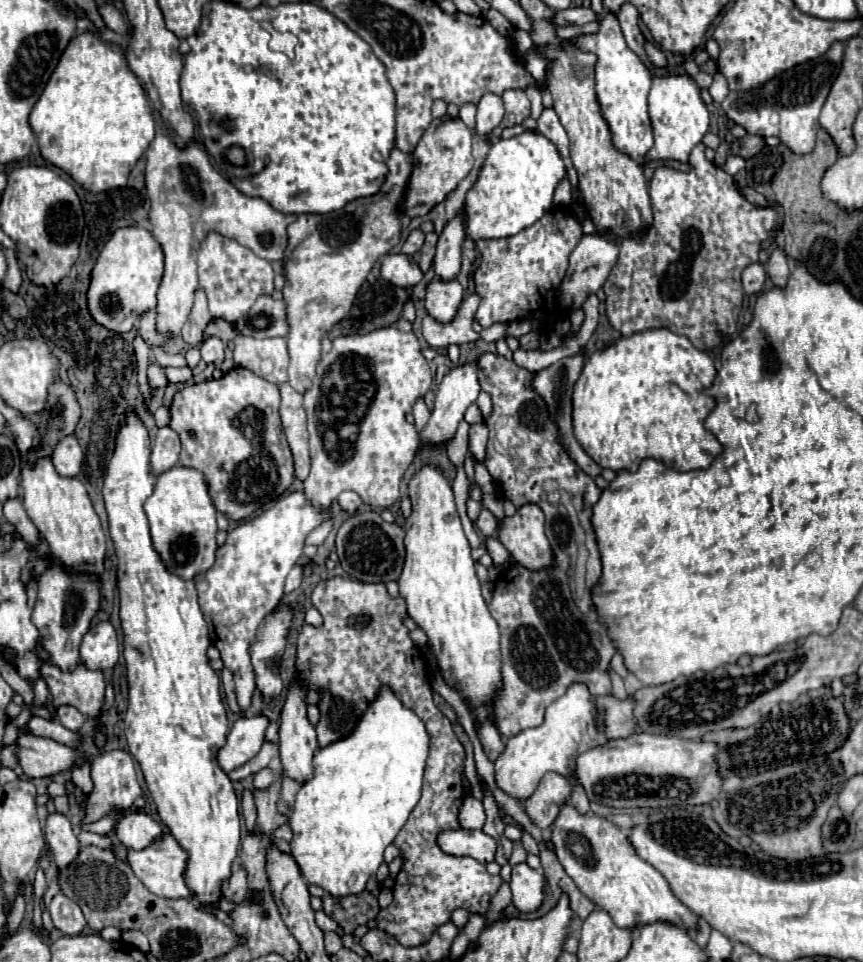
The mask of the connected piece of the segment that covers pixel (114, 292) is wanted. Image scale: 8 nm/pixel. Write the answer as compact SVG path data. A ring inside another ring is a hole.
M142 227L116 229L112 239L104 245L88 289L88 309L92 317L106 329L126 333L132 329L136 317L128 313L144 313L156 307L156 291L164 275L164 251L156 237Z

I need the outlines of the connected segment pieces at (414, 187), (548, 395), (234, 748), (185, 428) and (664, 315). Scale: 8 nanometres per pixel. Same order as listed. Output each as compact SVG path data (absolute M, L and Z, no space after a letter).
M444 115L440 119L434 119L426 129L426 133L422 135L420 143L416 145L412 157L414 157L414 171L410 177L402 213L406 213L408 217L418 217L418 215L426 215L438 203L442 203L446 195L454 191L456 185L472 171L474 167L472 131L460 117Z
M580 351L580 353L572 355L572 357L564 357L564 359L560 359L560 361L556 361L554 365L550 365L550 367L534 373L532 385L534 385L534 389L544 397L544 401L546 401L546 405L548 405L548 409L550 409L550 413L552 413L552 417L554 417L558 429L560 429L562 441L564 441L566 449L570 451L572 459L584 469L584 473L588 473L590 477L598 477L598 475L602 473L602 469L582 451L582 447L578 445L578 441L576 441L574 435L572 435L572 389L574 389L574 383L576 383L576 379L578 379L580 371L582 371L582 365L584 365L584 351Z
M256 715L256 717L240 717L230 733L224 749L218 753L218 763L224 769L224 773L234 771L236 767L244 765L248 759L256 757L266 735L268 717Z
M234 367L220 379L210 379L204 383L196 383L190 387L180 389L174 395L170 413L172 421L170 427L180 435L182 441L182 453L180 463L200 469L208 477L208 487L212 493L212 501L218 507L218 511L226 513L228 519L238 521L266 503L278 499L294 481L294 461L292 451L288 447L280 415L280 393L278 387L260 375L256 375L250 369Z
M698 143L688 159L690 171L678 171L674 167L658 167L654 171L654 177L650 181L650 203L652 203L652 213L654 219L650 223L650 227L646 227L642 233L634 233L628 237L622 237L620 241L620 255L618 255L618 263L612 269L612 273L608 275L606 283L604 283L604 293L606 293L606 315L610 325L620 331L624 337L644 331L644 329L652 329L652 327L664 327L676 335L684 335L692 341L692 345L700 351L706 349L714 349L718 347L724 339L728 339L734 331L736 331L736 321L738 321L738 313L742 309L742 299L744 299L744 289L742 289L742 281L740 275L742 271L758 261L758 251L760 251L760 243L768 237L768 233L772 231L772 227L776 225L776 211L772 207L756 207L752 203L746 201L746 197L740 193L740 189L736 187L732 175L728 175L724 169L716 167L714 163L706 161L704 157L704 145Z

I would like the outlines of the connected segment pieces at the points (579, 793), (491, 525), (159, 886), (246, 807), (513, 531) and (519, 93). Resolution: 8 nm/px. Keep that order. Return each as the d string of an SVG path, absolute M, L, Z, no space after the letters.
M574 783L572 787L572 795L570 795L570 803L580 811L580 813L588 813L590 805L588 805L588 797L586 797L586 791L582 789L580 783Z
M482 509L478 521L476 521L476 527L486 535L486 537L492 537L496 533L496 519L494 515L488 511L488 509Z
M166 833L162 837L162 841L158 841L156 845L150 845L148 849L142 851L128 851L128 863L132 867L132 871L136 873L136 877L156 895L166 897L166 899L192 899L192 891L184 881L184 871L188 865L188 853L176 843L176 839Z
M244 791L242 813L244 813L244 819L246 819L248 831L252 831L254 829L254 821L256 821L256 807L254 807L254 799L252 799L252 791Z
M524 505L516 511L514 517L506 517L498 529L500 543L510 551L510 555L516 559L516 563L520 563L528 571L540 571L540 569L554 567L554 551L544 535L544 523L540 523L540 521L544 521L542 509L538 505Z
M522 89L504 91L502 101L504 101L504 107L506 107L506 115L504 115L500 127L520 125L526 117L530 117L530 99L526 97L526 93Z

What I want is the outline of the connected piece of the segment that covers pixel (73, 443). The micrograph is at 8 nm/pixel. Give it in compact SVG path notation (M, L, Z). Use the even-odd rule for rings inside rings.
M66 435L64 439L60 439L52 453L54 467L64 477L76 477L82 469L82 459L84 459L84 453L74 435Z

